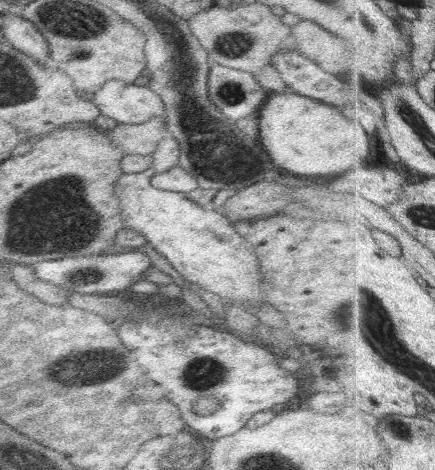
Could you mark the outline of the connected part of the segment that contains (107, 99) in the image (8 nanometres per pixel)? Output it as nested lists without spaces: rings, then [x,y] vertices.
[[[118,79],[104,82],[91,100],[104,116],[118,124],[139,125],[150,118],[166,119],[164,101],[149,86],[126,84]]]

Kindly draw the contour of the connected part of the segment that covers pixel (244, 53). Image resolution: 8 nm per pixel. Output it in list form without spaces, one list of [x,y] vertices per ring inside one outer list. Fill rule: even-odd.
[[[260,2],[251,5],[242,3],[236,9],[214,4],[208,10],[196,12],[188,20],[188,26],[204,50],[208,51],[212,63],[258,74],[271,64],[272,54],[282,49],[283,40],[291,36],[291,26],[282,23],[280,17],[272,13],[268,5]]]

